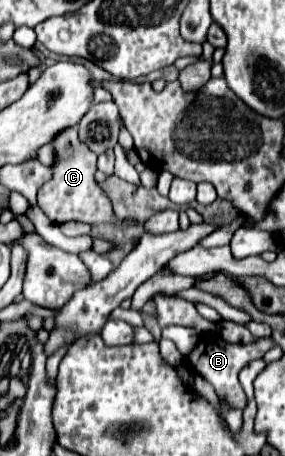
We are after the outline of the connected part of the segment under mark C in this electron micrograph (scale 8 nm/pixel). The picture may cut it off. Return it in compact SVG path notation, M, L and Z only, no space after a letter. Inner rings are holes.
M68 127L60 131L52 139L54 147L54 165L52 165L52 179L46 181L38 189L38 205L40 209L54 221L54 223L66 223L66 221L82 221L82 223L120 223L114 217L112 201L106 195L106 191L100 187L100 183L94 179L96 173L96 159L98 155L86 147L86 143L80 141L78 129ZM66 143L74 143L74 147L66 147Z

